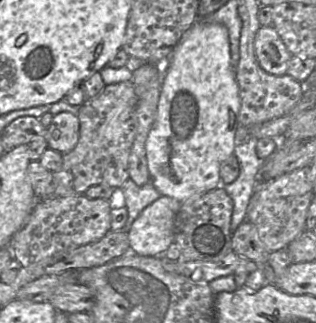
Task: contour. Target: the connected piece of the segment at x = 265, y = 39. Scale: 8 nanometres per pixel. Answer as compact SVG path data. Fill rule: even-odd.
M272 25L259 28L254 50L256 59L265 72L274 76L287 74L292 55Z

